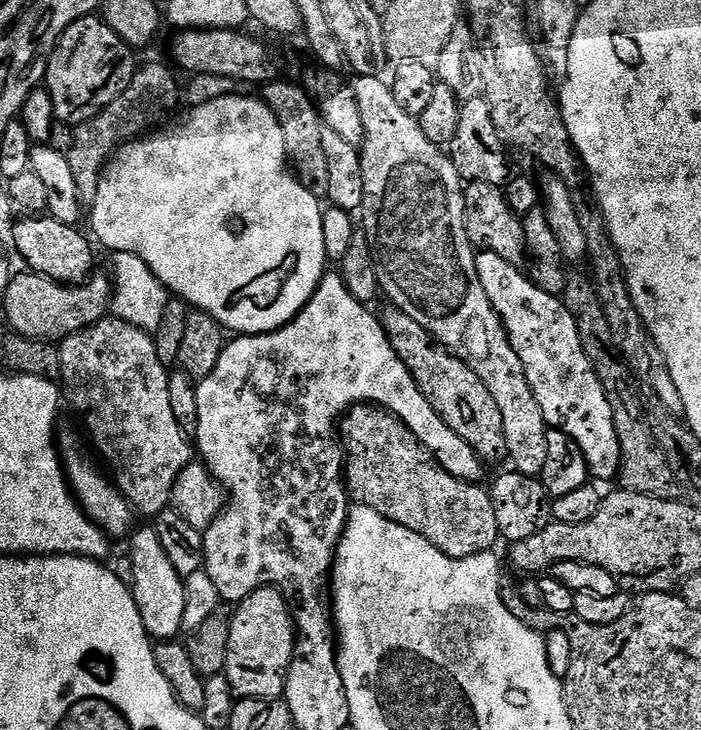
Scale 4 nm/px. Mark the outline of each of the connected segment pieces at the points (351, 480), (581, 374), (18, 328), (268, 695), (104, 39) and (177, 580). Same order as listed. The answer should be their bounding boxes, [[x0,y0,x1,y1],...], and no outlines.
[[338,404,501,558],[476,251,622,481],[2,270,113,342],[222,588,296,700],[46,15,138,126],[128,527,186,641]]

